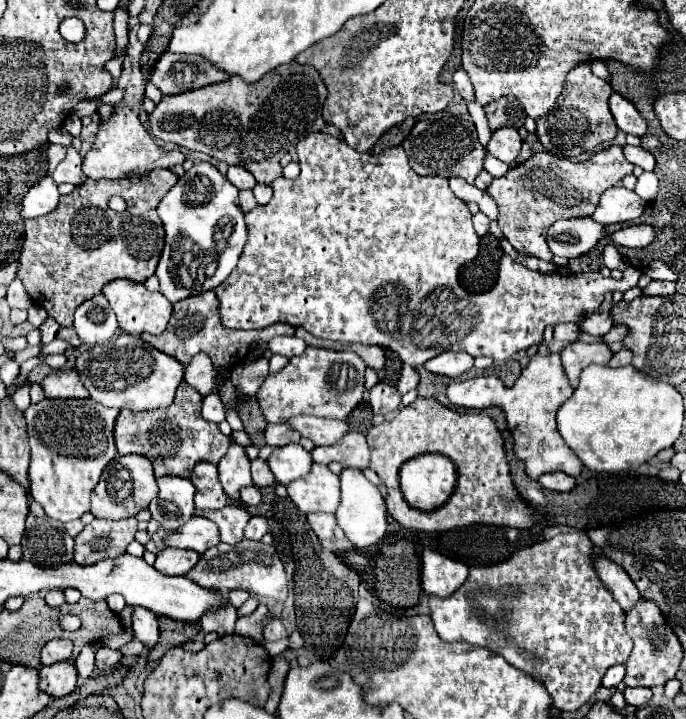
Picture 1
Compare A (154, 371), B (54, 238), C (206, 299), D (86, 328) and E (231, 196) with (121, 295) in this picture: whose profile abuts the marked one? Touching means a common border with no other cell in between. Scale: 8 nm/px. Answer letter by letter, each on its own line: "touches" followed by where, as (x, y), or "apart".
A: touches (130, 333)
B: touches (121, 278)
C: touches (166, 325)
D: touches (112, 309)
E: touches (165, 296)

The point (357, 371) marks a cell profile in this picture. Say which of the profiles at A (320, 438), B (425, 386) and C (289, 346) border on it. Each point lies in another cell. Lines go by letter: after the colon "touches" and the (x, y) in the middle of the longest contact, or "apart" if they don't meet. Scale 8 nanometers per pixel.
A: touches (317, 416)
B: apart
C: touches (299, 354)

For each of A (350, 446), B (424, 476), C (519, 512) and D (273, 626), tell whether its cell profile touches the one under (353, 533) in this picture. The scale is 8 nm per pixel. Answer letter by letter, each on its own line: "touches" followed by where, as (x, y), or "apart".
A: touches (354, 467)
B: apart
C: touches (386, 508)
D: apart

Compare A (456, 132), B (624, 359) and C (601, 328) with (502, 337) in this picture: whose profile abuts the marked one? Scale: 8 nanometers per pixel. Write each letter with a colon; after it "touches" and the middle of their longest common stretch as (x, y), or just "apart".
A: touches (416, 171)
B: apart
C: touches (586, 318)

